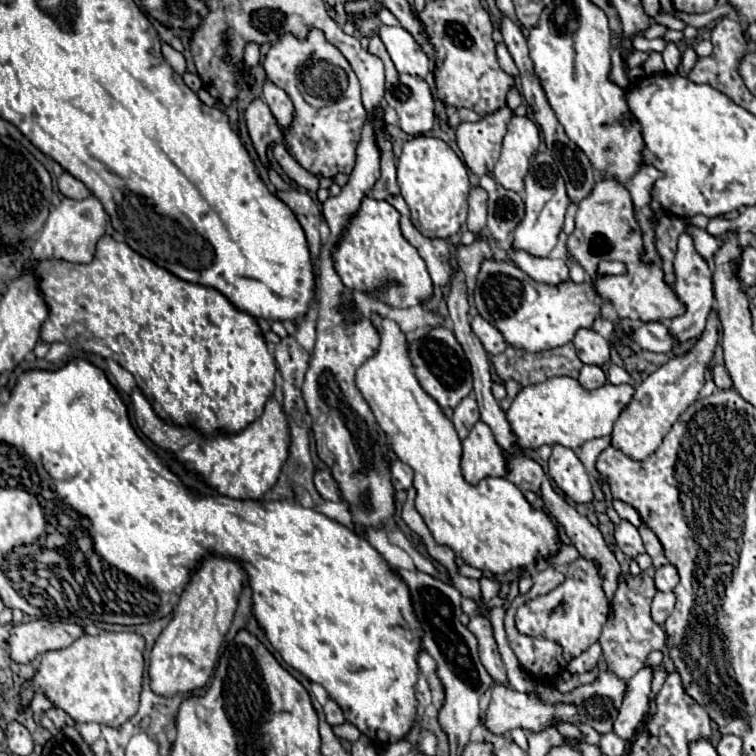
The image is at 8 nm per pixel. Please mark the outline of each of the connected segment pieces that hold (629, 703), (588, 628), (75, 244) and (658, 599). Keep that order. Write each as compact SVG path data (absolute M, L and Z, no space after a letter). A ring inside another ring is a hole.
M642 668L634 678L628 680L628 694L612 726L612 732L622 740L628 740L634 734L642 716L648 712L650 682L652 682L652 668Z
M578 558L568 566L566 580L546 596L538 596L536 600L530 600L528 604L518 608L516 628L522 634L554 640L562 646L562 656L566 662L580 656L584 650L588 650L594 642L598 642L602 626L608 618L608 604L604 600L604 592L600 592L600 580L596 580L596 564L592 560ZM560 600L568 600L568 608L560 608L560 612L552 612L548 616L548 608L556 608Z
M90 194L84 200L64 198L60 202L60 206L56 206L48 214L48 220L46 220L42 232L38 234L38 238L32 242L28 256L38 258L38 260L56 258L56 260L88 264L94 256L96 242L104 236L104 230L106 230L106 212L104 212L104 208L96 196Z
M656 592L654 600L652 600L650 614L652 614L652 620L654 620L658 626L664 626L666 618L668 618L670 612L674 610L674 602L676 602L676 596L674 596L672 592Z

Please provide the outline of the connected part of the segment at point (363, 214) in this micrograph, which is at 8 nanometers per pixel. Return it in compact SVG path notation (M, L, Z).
M364 198L346 228L338 236L332 252L334 270L348 290L364 292L380 302L396 308L426 302L432 296L432 280L424 268L424 260L400 232L400 214L384 200Z

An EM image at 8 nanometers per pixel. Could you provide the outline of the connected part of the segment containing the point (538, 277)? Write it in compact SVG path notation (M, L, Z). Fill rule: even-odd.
M508 250L508 256L514 260L514 264L526 272L534 282L544 282L550 286L558 286L562 282L568 282L568 266L564 260L552 260L552 258L536 258L522 250Z

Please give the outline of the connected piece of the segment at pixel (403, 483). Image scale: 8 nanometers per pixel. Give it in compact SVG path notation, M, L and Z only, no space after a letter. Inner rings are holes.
M400 460L392 464L392 482L396 490L408 490L412 486L412 476L414 476L414 470L408 464Z

